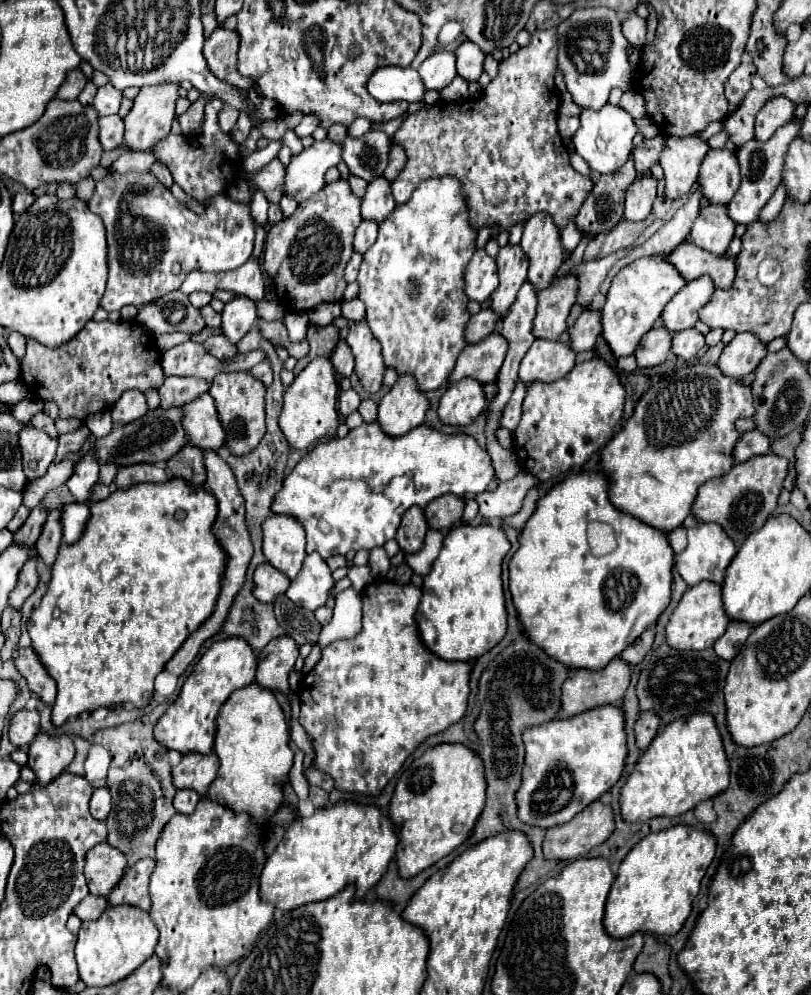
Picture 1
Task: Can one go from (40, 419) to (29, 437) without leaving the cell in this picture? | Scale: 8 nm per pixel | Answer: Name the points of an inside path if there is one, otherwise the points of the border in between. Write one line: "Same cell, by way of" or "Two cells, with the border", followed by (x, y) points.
Two cells, with the border (29, 425), (33, 426), (34, 428), (39, 428), (40, 430), (43, 430), (46, 434), (48, 434), (48, 436), (51, 436), (52, 438), (57, 438)

